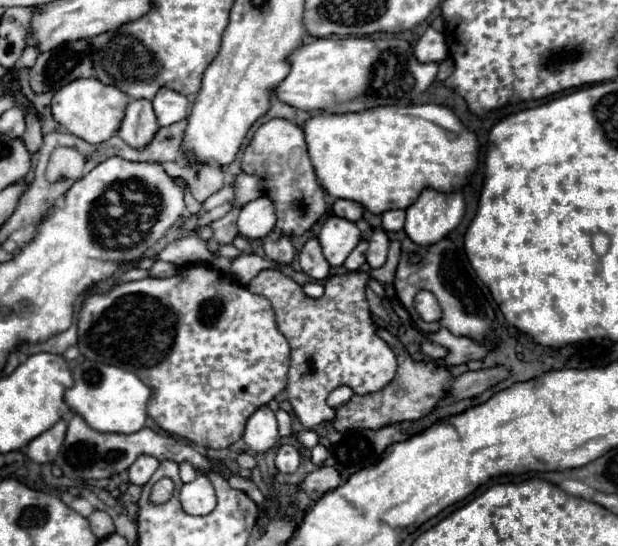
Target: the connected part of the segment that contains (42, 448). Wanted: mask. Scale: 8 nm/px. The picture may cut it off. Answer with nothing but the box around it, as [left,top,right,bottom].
[29,421,65,463]

